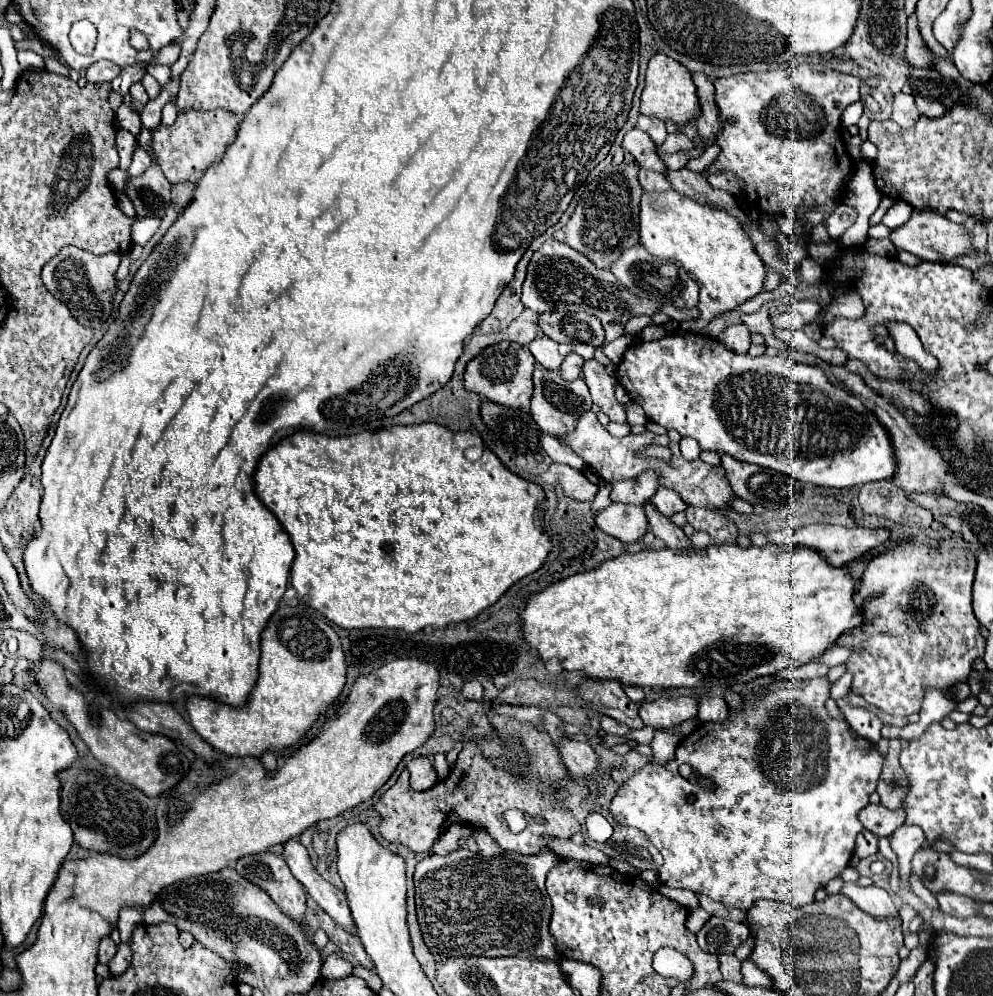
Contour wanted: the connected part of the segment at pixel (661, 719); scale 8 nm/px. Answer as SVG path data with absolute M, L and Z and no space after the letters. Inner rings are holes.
M681 696L675 700L657 700L651 704L641 704L639 716L647 726L653 728L673 728L679 726L681 722L687 722L697 716L699 702L689 696Z

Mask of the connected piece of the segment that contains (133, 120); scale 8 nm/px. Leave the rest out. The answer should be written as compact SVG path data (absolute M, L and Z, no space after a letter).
M124 103L117 110L116 119L122 128L135 136L139 135L141 130L140 116L130 108L127 108Z

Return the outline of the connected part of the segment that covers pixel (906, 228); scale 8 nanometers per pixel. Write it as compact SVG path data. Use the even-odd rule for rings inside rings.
M913 210L913 216L907 224L903 224L901 228L891 232L891 242L897 246L897 250L907 250L915 256L919 256L921 260L927 262L943 262L943 260L953 260L953 258L961 258L961 256L969 256L971 252L975 252L973 244L971 244L971 236L965 230L963 224L955 224L945 216L935 214L933 210L925 210L925 212L917 212Z

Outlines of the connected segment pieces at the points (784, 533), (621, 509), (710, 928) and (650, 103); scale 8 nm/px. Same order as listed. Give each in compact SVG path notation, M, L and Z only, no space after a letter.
M813 524L813 526L803 526L797 530L779 530L779 532L769 532L767 534L771 544L777 546L803 546L803 548L813 548L829 566L845 566L849 560L859 558L867 552L879 550L889 540L889 530L865 530L865 528L843 528L843 526L827 526L827 524Z
M609 504L599 516L595 516L595 522L603 532L621 540L623 544L637 542L649 530L645 510L639 506Z
M709 918L709 922L699 930L697 940L709 954L733 954L749 938L749 928L743 922L733 922L725 918Z
M655 54L649 60L645 90L643 90L643 96L641 96L641 114L655 116L655 118L661 118L661 120L669 118L677 124L689 124L691 118L695 118L699 114L695 84L691 80L689 70L683 64L679 64L677 60L665 56L665 54Z

